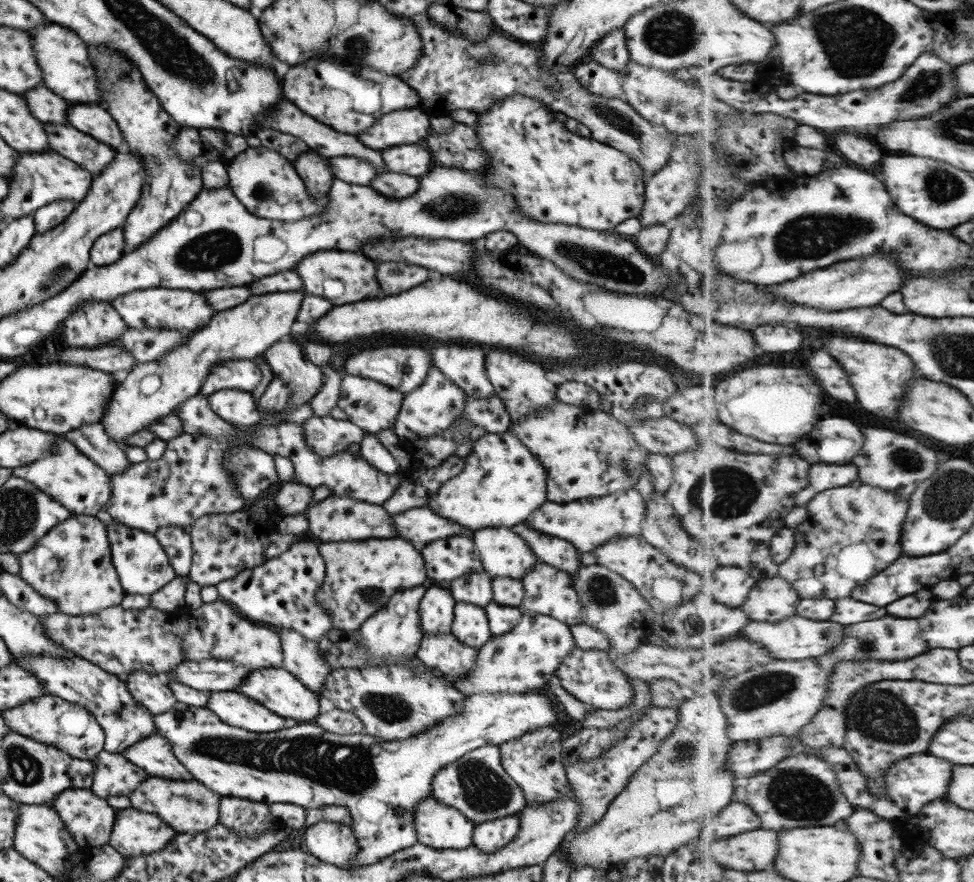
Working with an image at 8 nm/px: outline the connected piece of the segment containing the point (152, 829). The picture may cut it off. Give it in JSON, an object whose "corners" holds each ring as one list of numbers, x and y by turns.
{"corners":[[129,807,117,810,108,844,125,857,142,856,162,851,178,833,158,815]]}

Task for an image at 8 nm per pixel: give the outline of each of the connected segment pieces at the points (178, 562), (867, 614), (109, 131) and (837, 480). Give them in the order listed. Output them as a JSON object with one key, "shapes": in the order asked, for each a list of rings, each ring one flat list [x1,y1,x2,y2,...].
{"shapes":[[[160,527,154,534,178,577,189,574,193,558,193,546,191,536,186,528]],[[855,596,848,598,838,598,836,600,836,614,831,620,842,622,847,626,866,622,866,620,878,620,884,618,884,608,878,608,874,604,864,604,864,601,858,600]],[[94,104,70,106,66,119,68,119,68,124,76,130,80,130,112,148,116,149,124,142,124,135,116,124,116,120,103,106,94,106]],[[814,464,812,484,799,493,799,506,808,506,821,492,847,487,858,480,861,480,860,467,856,464]]]}

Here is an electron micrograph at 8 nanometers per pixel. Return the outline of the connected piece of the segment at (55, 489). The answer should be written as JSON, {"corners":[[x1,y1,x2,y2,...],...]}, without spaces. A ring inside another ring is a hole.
{"corners":[[59,437,54,444,54,450,46,456,40,456,32,464,14,468,12,474,18,478,35,484,42,492,58,500,62,506,68,508,74,515,96,516,108,498,112,498,112,477,103,468,94,464,76,445,66,438]]}

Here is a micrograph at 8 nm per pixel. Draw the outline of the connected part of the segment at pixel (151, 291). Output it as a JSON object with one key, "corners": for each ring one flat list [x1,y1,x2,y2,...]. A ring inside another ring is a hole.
{"corners":[[146,288,116,298,111,305,118,311,130,328,176,328,176,330,198,330,204,328,214,312,203,294,175,288]]}

